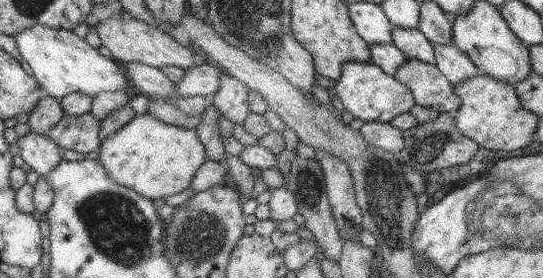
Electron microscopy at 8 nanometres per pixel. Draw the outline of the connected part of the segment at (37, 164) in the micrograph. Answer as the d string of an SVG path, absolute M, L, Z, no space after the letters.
M29 131L27 135L17 139L21 148L21 156L29 166L40 175L47 176L63 160L63 149L57 146L48 135Z

